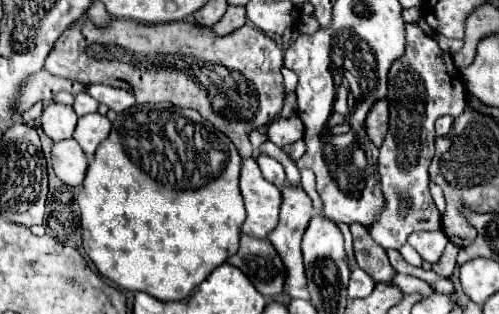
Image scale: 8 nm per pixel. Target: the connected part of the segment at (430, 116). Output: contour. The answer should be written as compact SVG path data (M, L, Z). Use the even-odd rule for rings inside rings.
M407 24L405 34L405 56L393 62L389 68L389 130L379 148L377 172L381 176L381 192L385 196L385 208L377 216L377 224L369 228L369 234L385 248L399 250L409 234L417 230L439 230L441 214L433 204L429 194L429 174L427 168L433 158L433 124L441 116L457 118L465 110L465 84L461 72L451 60L451 68L445 62L443 50L437 42L427 36L417 24ZM397 192L411 192L413 212L409 216L399 214Z

